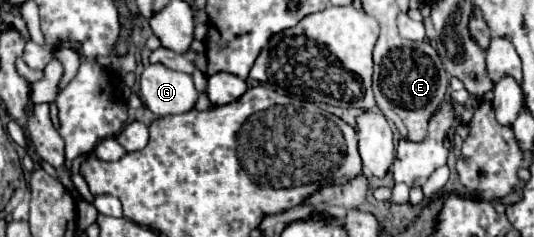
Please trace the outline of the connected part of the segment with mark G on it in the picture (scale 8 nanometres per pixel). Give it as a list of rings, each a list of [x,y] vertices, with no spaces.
[[[148,65],[140,77],[140,99],[152,113],[164,117],[192,109],[198,91],[192,75],[172,71],[164,65]]]

